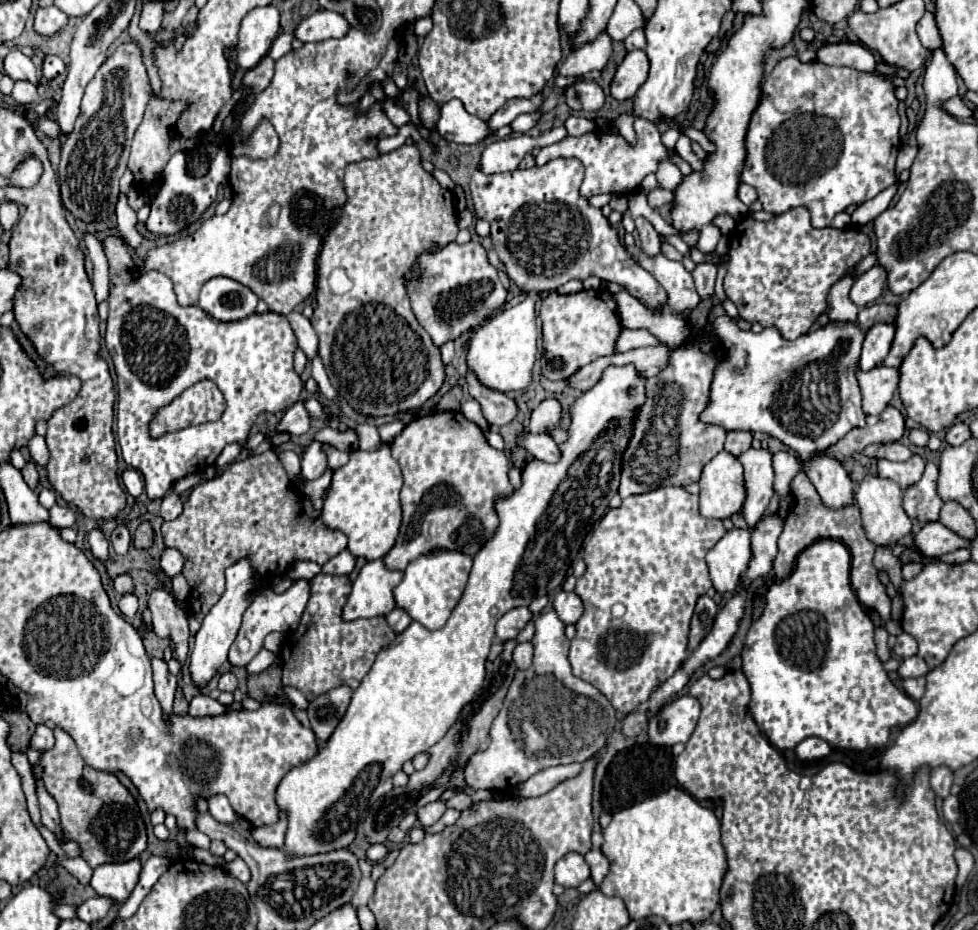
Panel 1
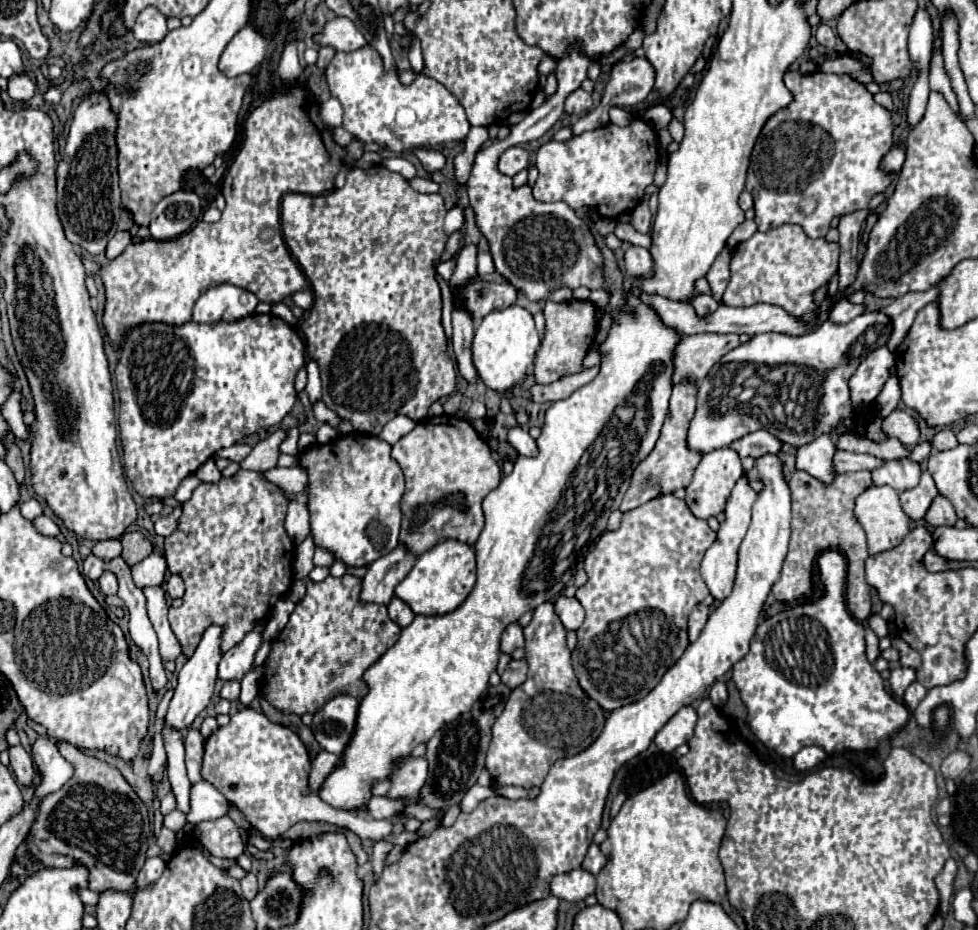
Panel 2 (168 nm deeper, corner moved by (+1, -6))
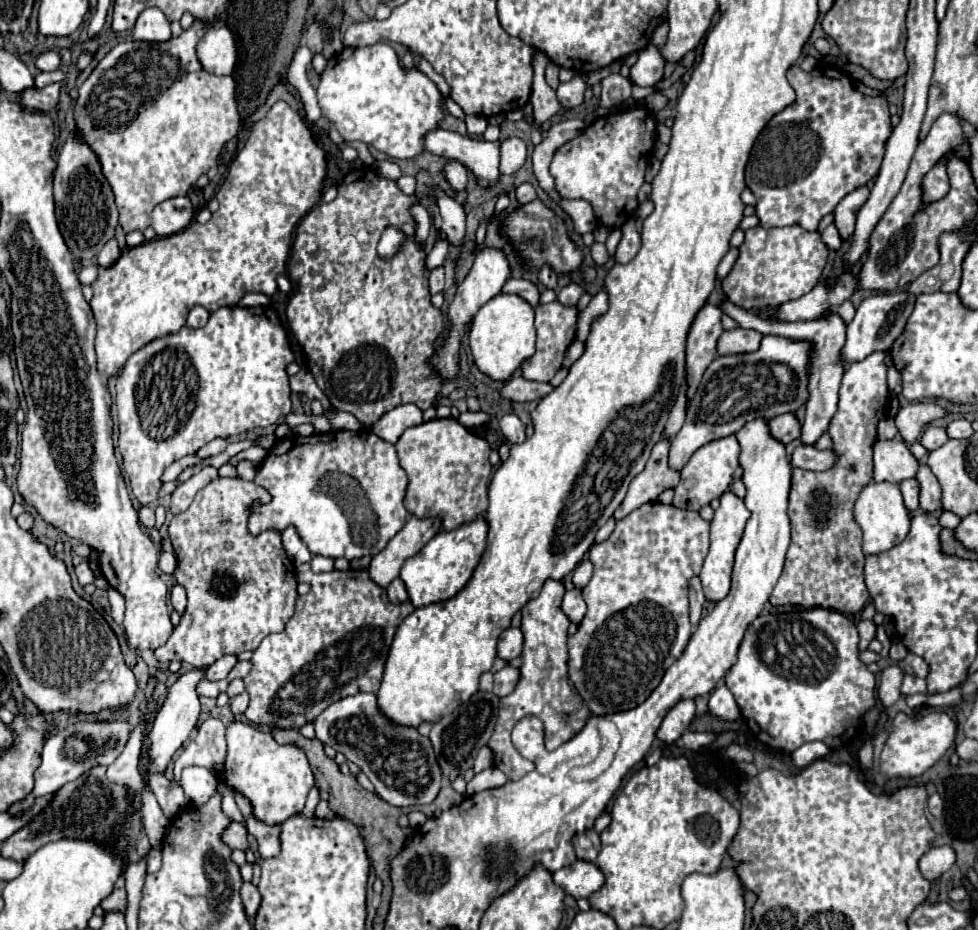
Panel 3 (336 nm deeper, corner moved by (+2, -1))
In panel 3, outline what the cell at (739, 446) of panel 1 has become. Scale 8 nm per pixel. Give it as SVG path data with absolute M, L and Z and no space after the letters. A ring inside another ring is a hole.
M784 413L780 417L774 417L770 421L770 429L772 429L772 435L782 443L790 443L800 437L800 421L794 413Z

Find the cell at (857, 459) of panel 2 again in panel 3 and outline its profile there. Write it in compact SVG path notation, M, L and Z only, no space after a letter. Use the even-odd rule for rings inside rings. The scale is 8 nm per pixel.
M798 445L792 453L792 467L800 467L800 469L810 469L810 471L824 471L828 467L832 467L832 461L836 461L836 455L826 449L826 451L818 451L812 445Z

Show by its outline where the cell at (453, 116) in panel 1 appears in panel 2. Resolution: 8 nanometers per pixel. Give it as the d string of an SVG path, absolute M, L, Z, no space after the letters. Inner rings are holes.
M365 46L355 52L337 52L325 70L329 90L339 98L345 114L343 128L363 142L379 142L387 150L455 148L469 134L469 120L457 98L437 80L417 74L411 86L399 82L397 70L383 74L379 52Z

